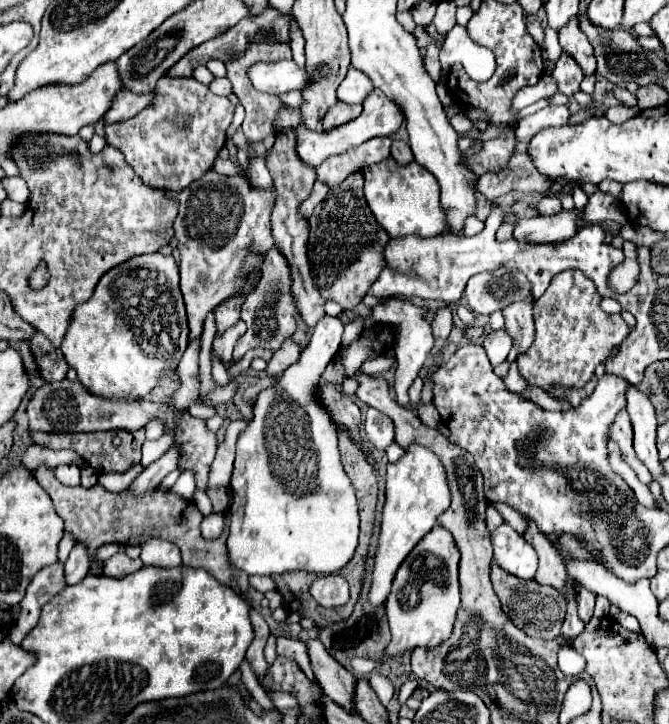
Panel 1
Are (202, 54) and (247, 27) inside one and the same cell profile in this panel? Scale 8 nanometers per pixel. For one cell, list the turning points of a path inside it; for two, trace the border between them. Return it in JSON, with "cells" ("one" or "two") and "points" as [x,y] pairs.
{"cells":"one","points":[[232,34]]}

